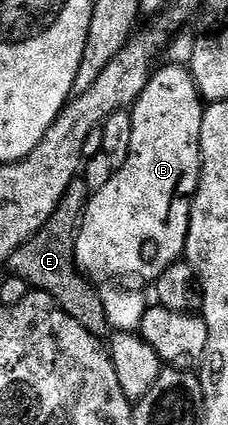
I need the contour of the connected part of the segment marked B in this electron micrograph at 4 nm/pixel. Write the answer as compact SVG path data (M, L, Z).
M182 64L171 65L171 70L155 69L154 74L148 80L148 88L140 92L140 96L135 100L130 115L132 116L132 148L128 152L128 164L124 168L114 171L112 180L104 184L104 188L93 191L89 202L86 203L86 211L82 213L82 221L77 229L75 240L75 262L82 274L91 279L98 278L119 278L119 283L124 282L147 282L153 284L157 282L160 275L168 272L172 264L176 264L185 255L186 237L190 227L190 204L195 192L198 191L198 181L202 175L202 149L200 148L200 124L202 123L202 112L204 109L204 99L199 94L194 78L190 75L189 69Z

